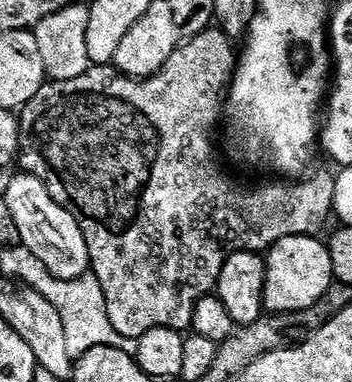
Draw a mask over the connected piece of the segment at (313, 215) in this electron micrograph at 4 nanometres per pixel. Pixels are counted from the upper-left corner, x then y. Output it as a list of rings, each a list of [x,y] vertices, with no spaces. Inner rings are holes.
[[[219,26],[208,27],[198,33],[193,39],[183,43],[174,53],[170,53],[170,61],[158,74],[148,79],[131,79],[128,75],[117,71],[112,65],[92,65],[82,77],[74,77],[74,81],[48,81],[38,93],[19,112],[20,121],[20,153],[18,156],[19,170],[26,175],[38,177],[42,185],[78,221],[82,229],[82,237],[86,237],[86,249],[91,274],[98,277],[98,285],[102,285],[102,293],[106,297],[106,313],[110,317],[110,325],[122,337],[130,341],[138,340],[142,333],[150,333],[150,329],[169,327],[184,333],[191,328],[194,317],[194,305],[203,295],[211,295],[216,290],[216,282],[222,273],[224,260],[234,251],[255,251],[267,253],[274,244],[291,235],[321,234],[322,225],[326,219],[334,214],[334,189],[336,188],[336,175],[333,172],[320,171],[317,175],[309,174],[307,177],[297,178],[295,181],[276,181],[280,183],[264,183],[261,187],[239,187],[228,180],[226,172],[220,168],[216,160],[216,147],[212,144],[212,134],[216,131],[216,122],[222,119],[222,100],[232,82],[232,72],[236,70],[238,51],[228,34],[221,31]]]

